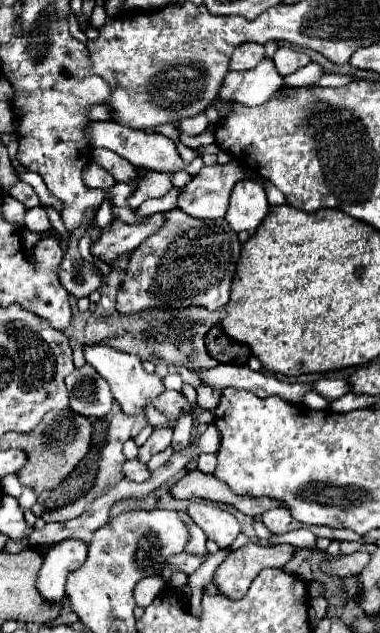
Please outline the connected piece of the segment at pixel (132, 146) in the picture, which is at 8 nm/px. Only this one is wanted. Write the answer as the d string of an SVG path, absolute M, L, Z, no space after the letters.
M110 120L110 122L88 122L86 140L94 148L108 148L108 150L116 152L118 156L126 158L136 168L148 168L148 170L154 170L154 172L188 172L190 176L194 176L204 166L200 156L196 156L190 164L184 164L184 160L180 158L180 154L176 150L176 144L170 138L166 138L162 134L144 134L142 130L126 128L126 126L122 126L114 120Z

